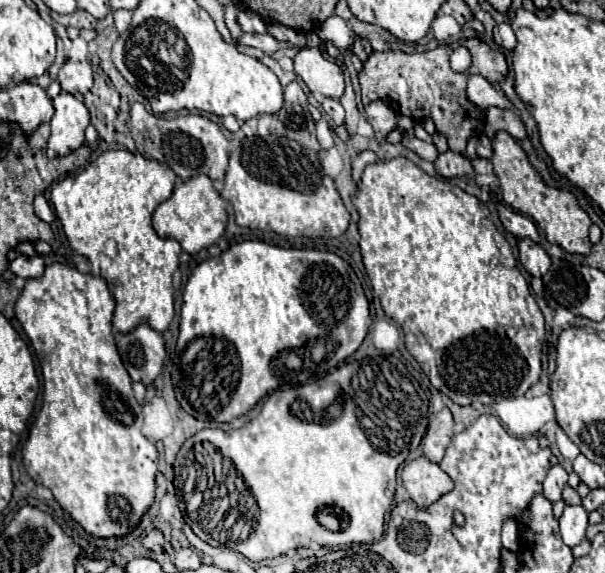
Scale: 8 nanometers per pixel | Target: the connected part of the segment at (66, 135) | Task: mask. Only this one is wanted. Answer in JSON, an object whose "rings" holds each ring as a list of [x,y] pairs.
{"rings":[[[60,91],[54,103],[54,117],[50,121],[52,133],[48,139],[48,157],[64,157],[84,143],[84,129],[90,125],[90,113],[74,95]]]}

